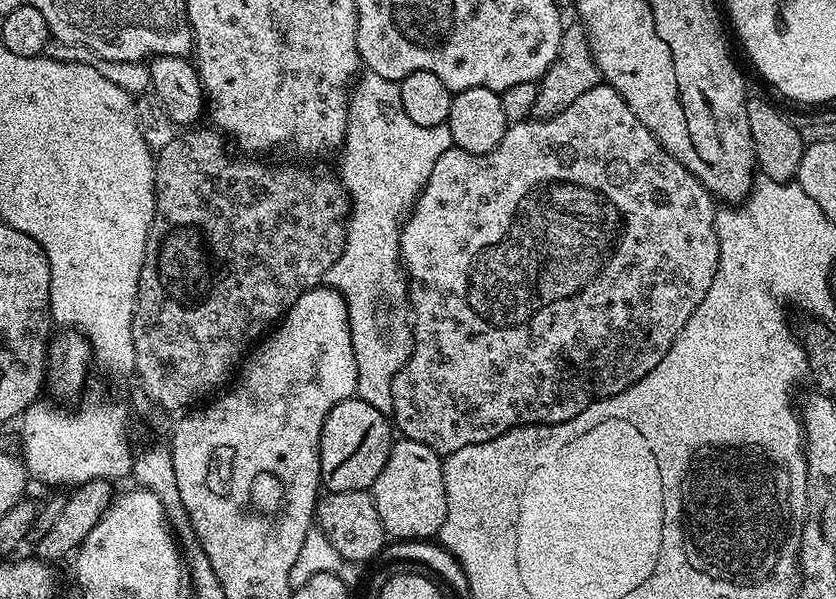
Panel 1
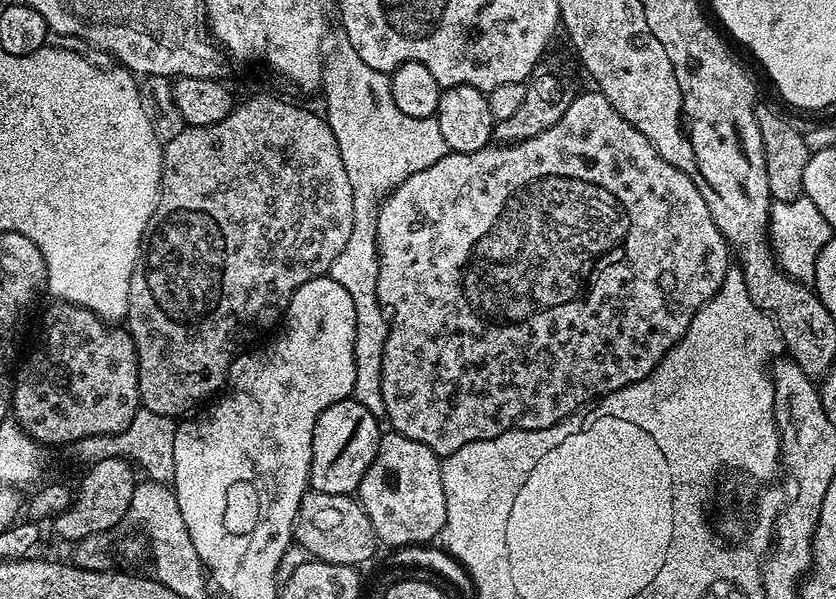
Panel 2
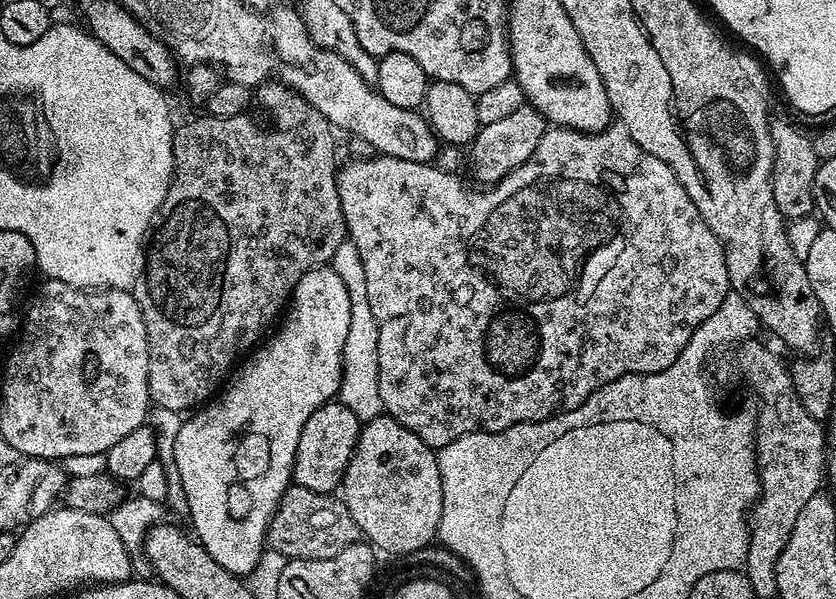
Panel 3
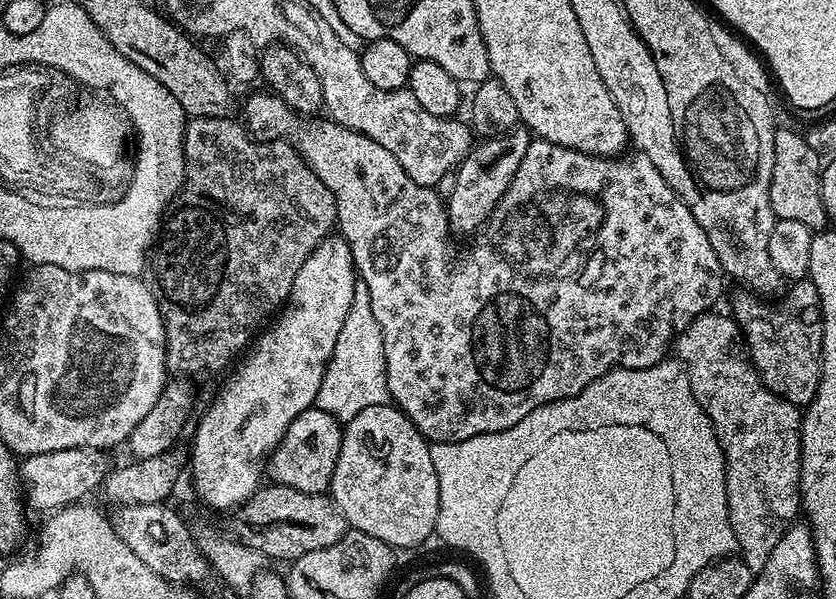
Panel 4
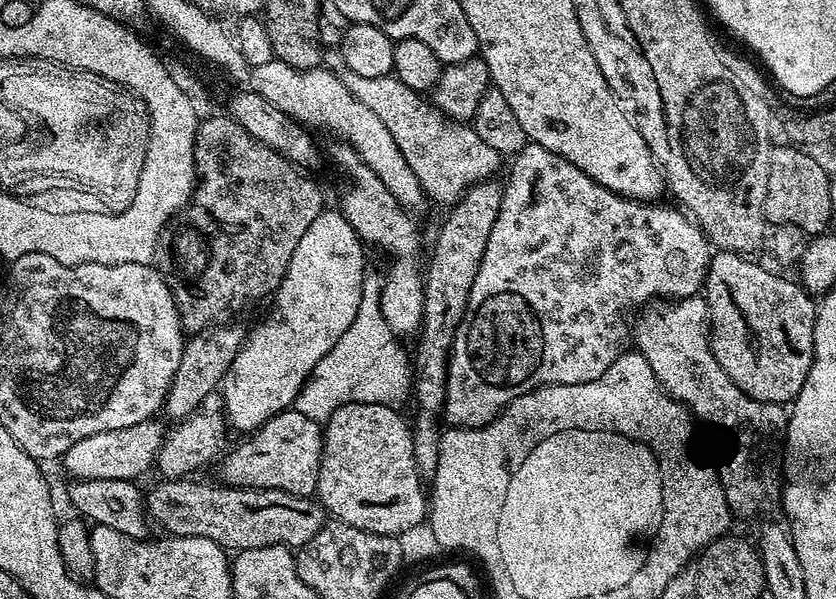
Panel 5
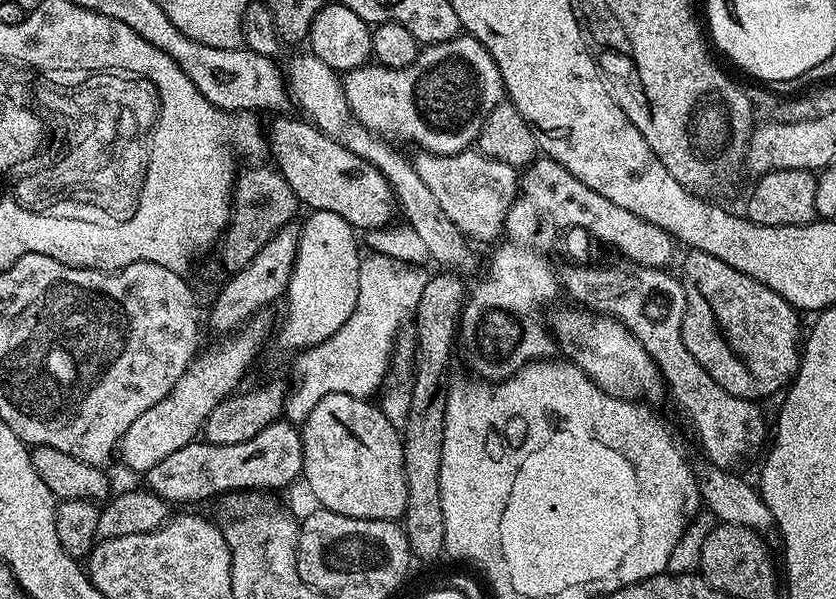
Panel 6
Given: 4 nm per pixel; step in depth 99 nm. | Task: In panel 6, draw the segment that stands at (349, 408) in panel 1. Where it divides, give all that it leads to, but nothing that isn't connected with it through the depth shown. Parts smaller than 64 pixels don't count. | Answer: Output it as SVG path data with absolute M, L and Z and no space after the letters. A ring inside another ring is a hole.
M281 418L266 426L260 434L237 445L193 442L163 458L146 473L146 488L169 505L192 504L195 500L223 497L243 490L284 488L301 479L304 471L304 447L300 428Z

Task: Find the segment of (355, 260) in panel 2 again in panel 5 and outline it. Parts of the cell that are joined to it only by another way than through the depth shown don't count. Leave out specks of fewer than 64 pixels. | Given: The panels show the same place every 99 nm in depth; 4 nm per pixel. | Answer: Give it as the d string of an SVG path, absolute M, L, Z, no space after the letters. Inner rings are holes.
M372 270L365 271L364 281L362 282L362 302L358 306L358 314L354 318L354 322L350 322L346 334L342 334L342 338L338 338L338 342L334 342L334 346L328 351L326 358L322 358L322 362L318 362L318 366L314 366L314 370L308 375L308 381L304 383L300 393L296 395L295 411L306 414L306 418L311 420L326 422L334 414L334 410L338 410L347 404L400 406L400 403L407 396L409 399L414 388L414 368L410 363L410 352L409 349L407 352L400 345L403 343L390 330L390 326L382 314L381 289L381 273L379 276Z

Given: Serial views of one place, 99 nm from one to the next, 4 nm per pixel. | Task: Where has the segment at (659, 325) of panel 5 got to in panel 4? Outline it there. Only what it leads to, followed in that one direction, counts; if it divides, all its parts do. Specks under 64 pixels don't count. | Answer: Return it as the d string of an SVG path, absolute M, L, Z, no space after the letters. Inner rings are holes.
M709 310L696 320L691 320L676 337L674 352L686 369L694 398L712 421L720 449L724 452L728 513L730 526L736 535L739 559L752 573L759 574L766 566L774 546L778 546L782 534L802 512L802 412L783 396L774 395L760 381L756 369L743 355L740 357L728 352L732 340L724 332L734 328L734 324L727 315L716 314Z

